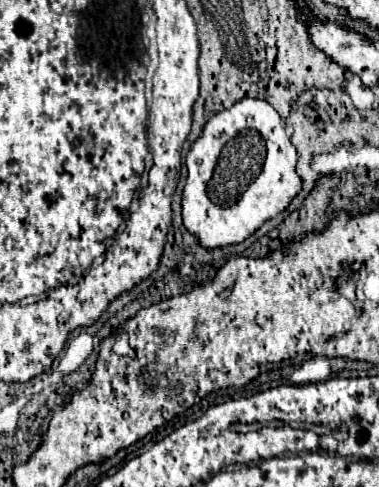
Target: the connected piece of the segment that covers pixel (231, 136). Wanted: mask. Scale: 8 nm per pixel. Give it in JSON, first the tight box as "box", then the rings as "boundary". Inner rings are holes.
{"box":[182,98,302,250],"boundary":[[[244,98],[230,109],[212,116],[204,126],[202,136],[192,144],[186,166],[188,180],[182,196],[182,222],[194,234],[202,248],[216,250],[230,244],[244,242],[266,220],[288,208],[292,198],[302,190],[302,178],[296,172],[298,152],[284,132],[284,120],[266,100]]]}

